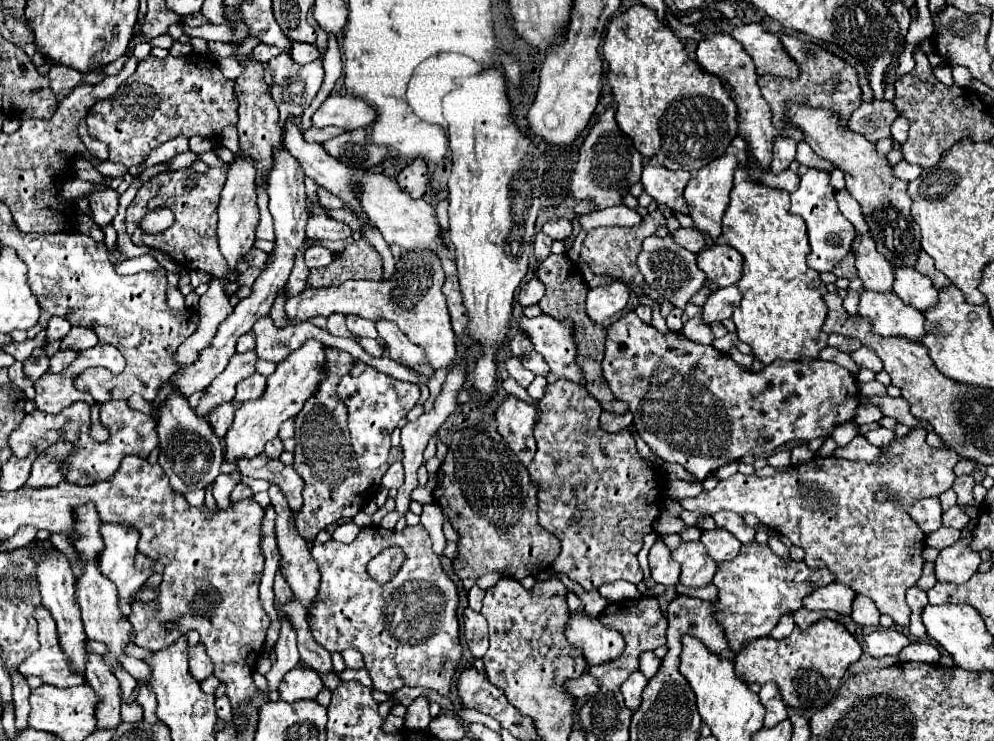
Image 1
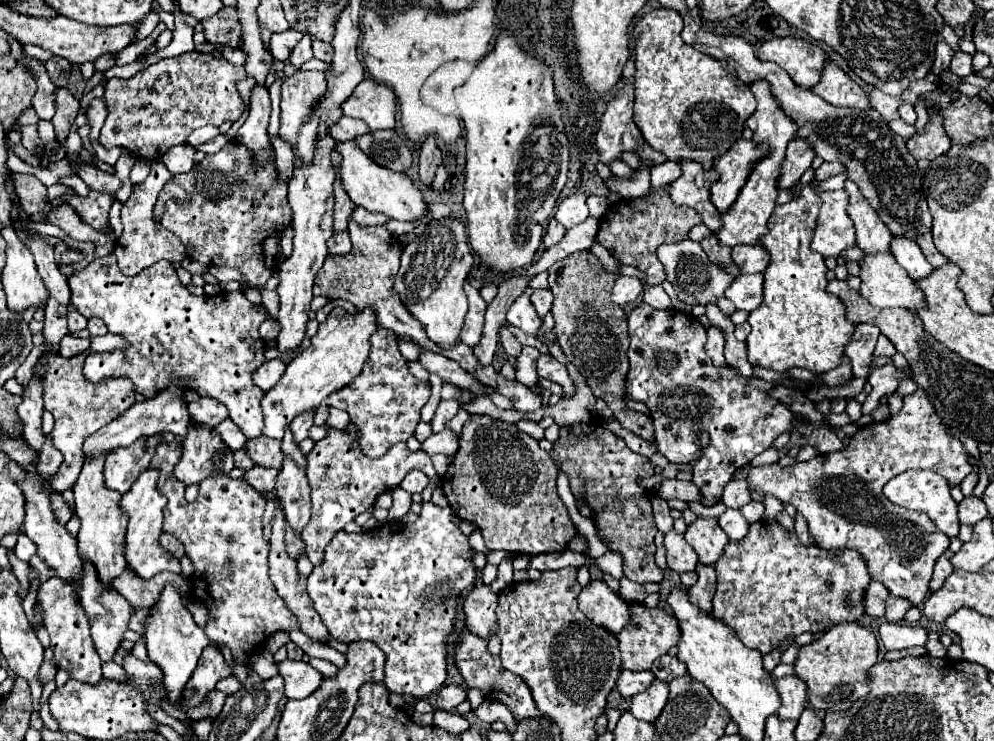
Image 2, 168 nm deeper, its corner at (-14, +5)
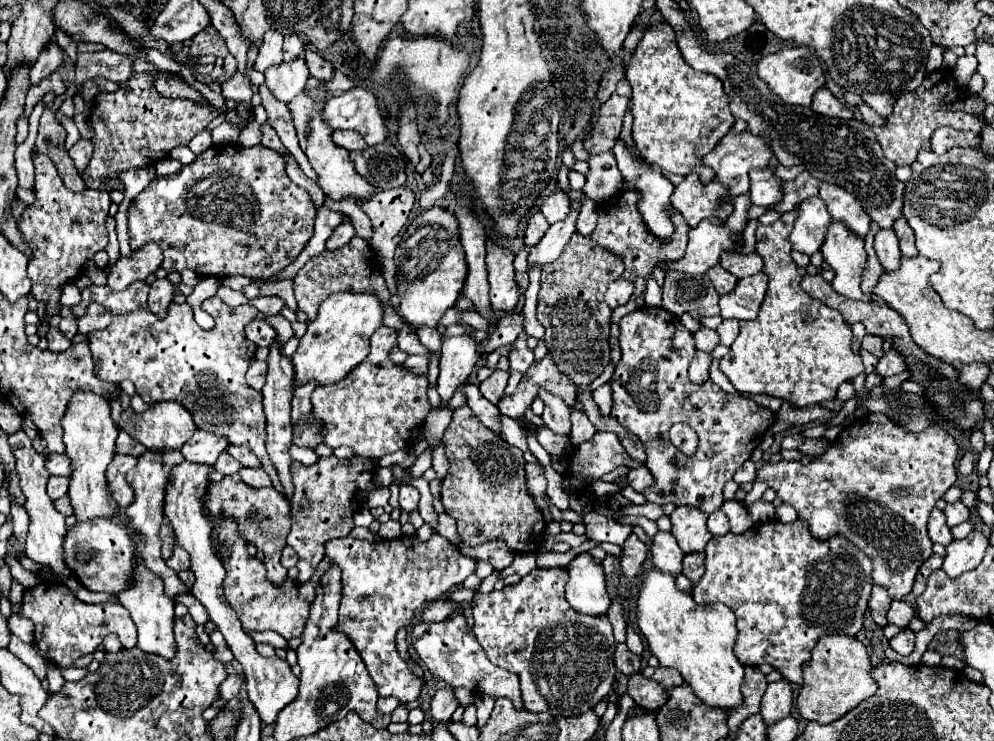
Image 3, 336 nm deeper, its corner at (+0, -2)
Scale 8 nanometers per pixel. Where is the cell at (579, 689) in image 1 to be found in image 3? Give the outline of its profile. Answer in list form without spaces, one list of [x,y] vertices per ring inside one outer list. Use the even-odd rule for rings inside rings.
[[[633,674],[629,678],[627,694],[635,700],[637,706],[643,706],[645,710],[657,710],[667,700],[667,690],[643,674]]]

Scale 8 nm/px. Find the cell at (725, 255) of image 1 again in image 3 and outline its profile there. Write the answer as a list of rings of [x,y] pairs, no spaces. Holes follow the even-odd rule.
[[[757,252],[751,254],[723,254],[721,262],[719,262],[725,270],[729,270],[731,274],[735,274],[737,278],[745,278],[745,276],[753,276],[759,274],[763,270],[763,260]]]

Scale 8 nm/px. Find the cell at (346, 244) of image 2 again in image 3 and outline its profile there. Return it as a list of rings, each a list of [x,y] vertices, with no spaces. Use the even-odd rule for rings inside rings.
[[[343,222],[343,224],[339,224],[339,226],[333,230],[333,234],[327,238],[325,248],[327,248],[327,250],[337,250],[337,248],[345,246],[353,236],[355,236],[353,224],[351,224],[351,222]]]

